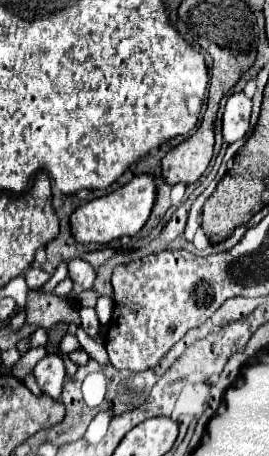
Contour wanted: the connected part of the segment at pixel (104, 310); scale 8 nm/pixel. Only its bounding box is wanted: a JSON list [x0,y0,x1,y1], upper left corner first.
[95,296,113,325]

